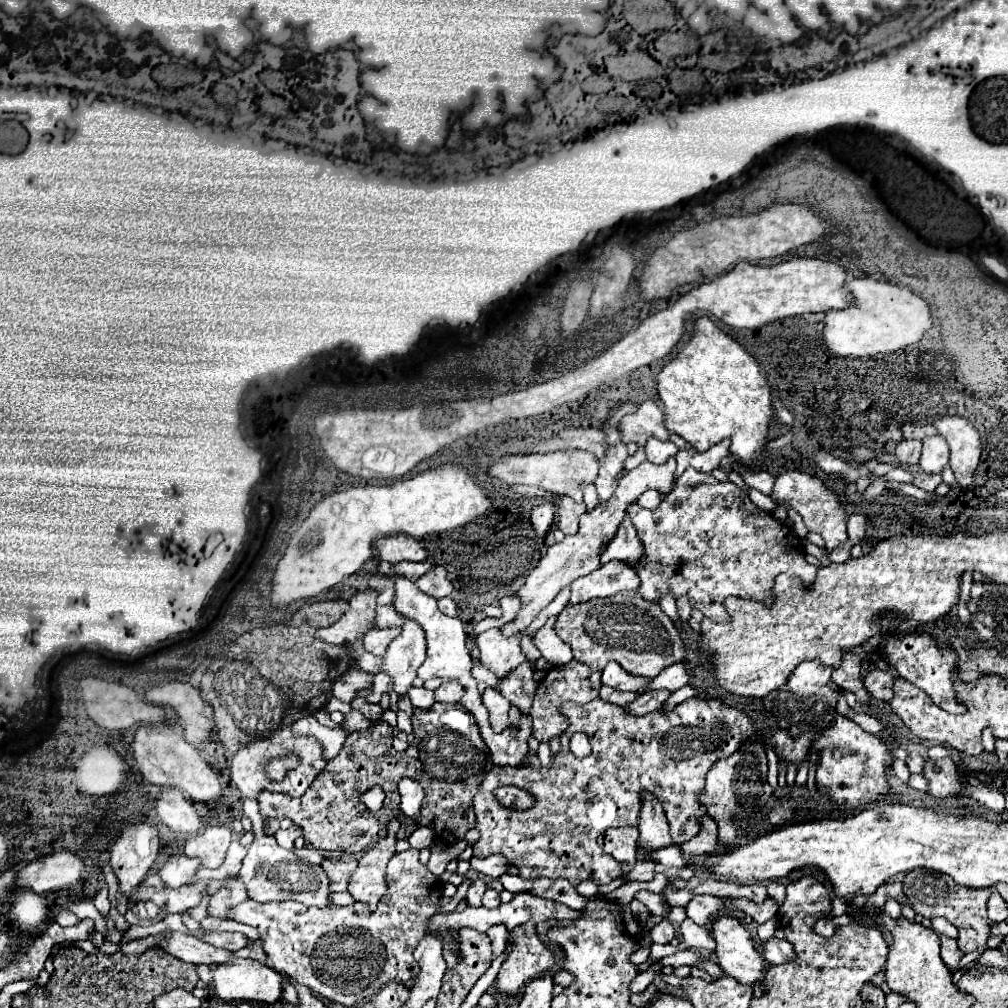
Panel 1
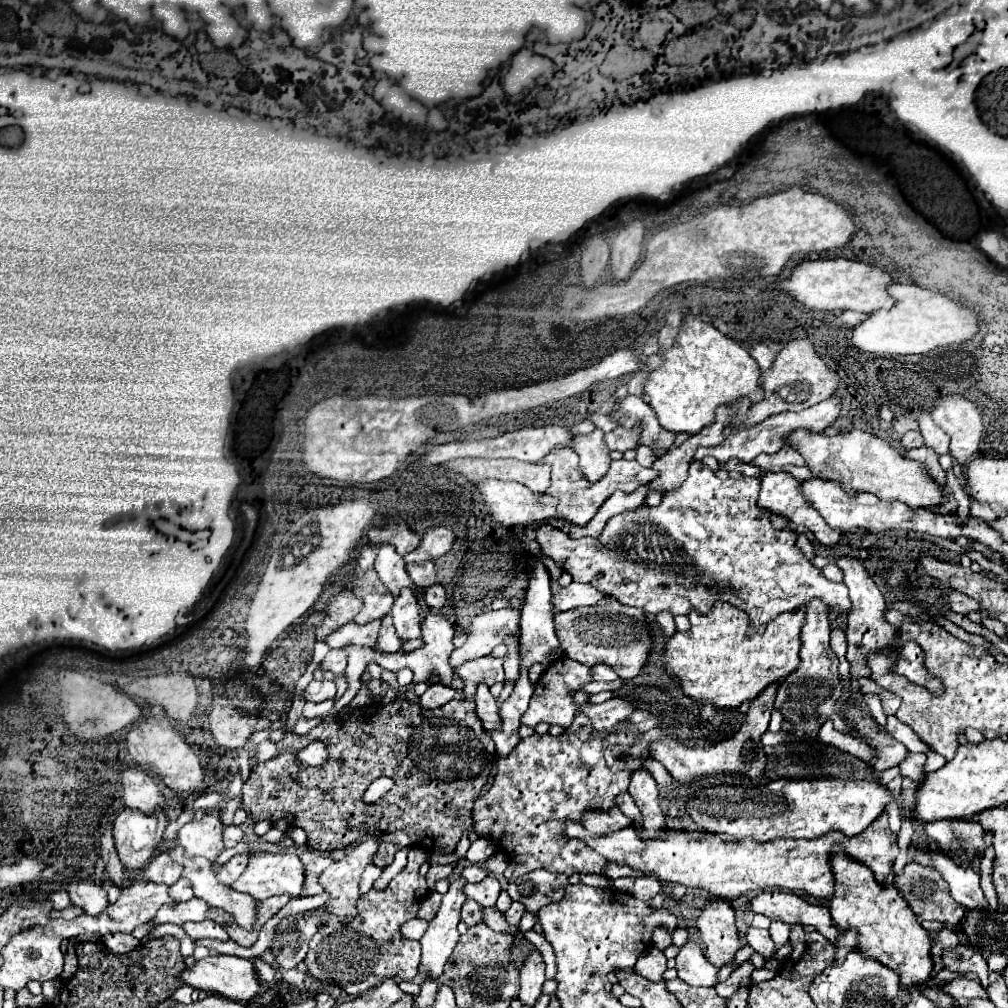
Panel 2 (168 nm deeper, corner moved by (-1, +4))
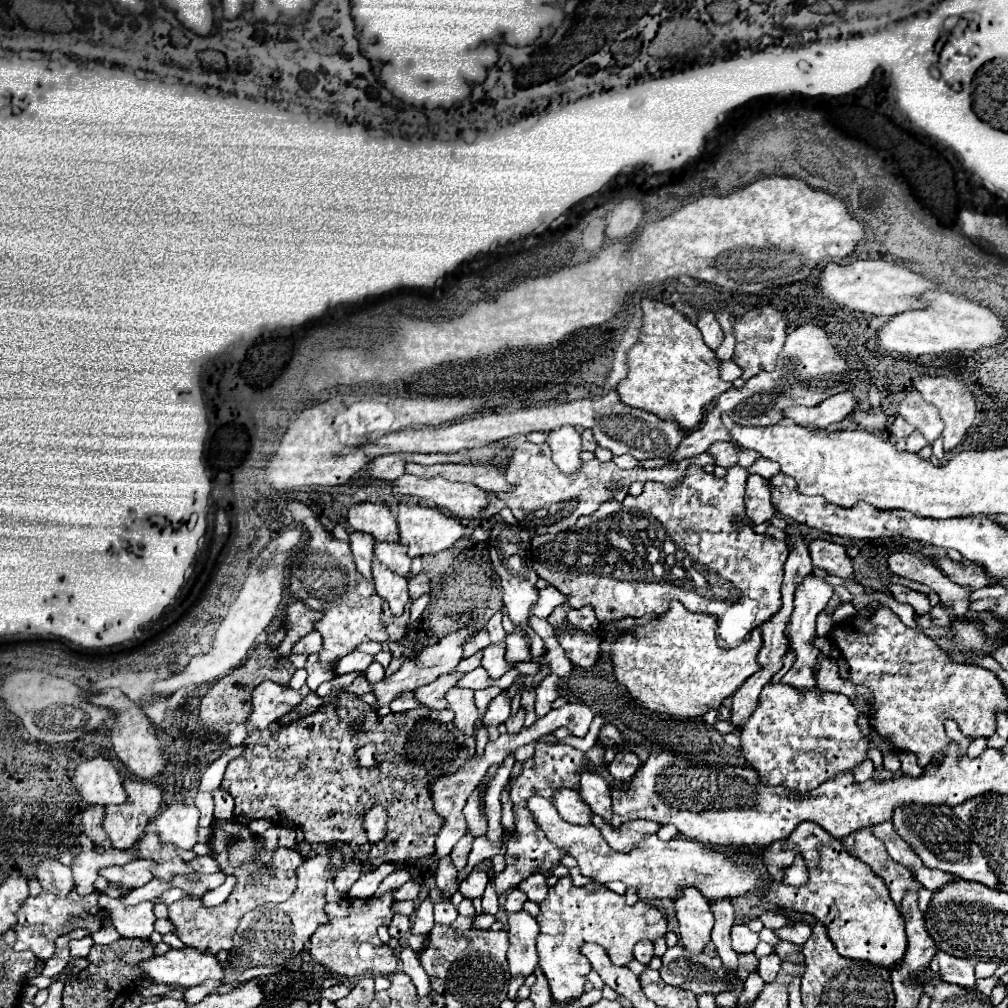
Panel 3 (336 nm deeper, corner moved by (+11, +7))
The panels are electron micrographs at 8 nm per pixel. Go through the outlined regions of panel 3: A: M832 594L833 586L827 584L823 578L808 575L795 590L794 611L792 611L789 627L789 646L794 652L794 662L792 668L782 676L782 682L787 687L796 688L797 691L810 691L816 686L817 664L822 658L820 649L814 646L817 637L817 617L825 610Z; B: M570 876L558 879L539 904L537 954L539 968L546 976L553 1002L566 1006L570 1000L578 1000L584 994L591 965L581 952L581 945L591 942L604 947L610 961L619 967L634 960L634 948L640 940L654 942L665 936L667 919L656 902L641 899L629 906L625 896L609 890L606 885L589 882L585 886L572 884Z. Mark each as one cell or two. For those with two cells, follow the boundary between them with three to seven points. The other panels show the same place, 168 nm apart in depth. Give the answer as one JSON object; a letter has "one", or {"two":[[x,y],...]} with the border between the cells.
{"A":"one","B":"one"}

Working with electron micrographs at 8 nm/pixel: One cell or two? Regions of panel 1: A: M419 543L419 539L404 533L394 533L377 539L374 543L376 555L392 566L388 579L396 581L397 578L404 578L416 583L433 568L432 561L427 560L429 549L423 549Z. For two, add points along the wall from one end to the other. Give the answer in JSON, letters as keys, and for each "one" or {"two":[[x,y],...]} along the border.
{"A":{"two":[[426,560],[400,560],[392,566]]}}

